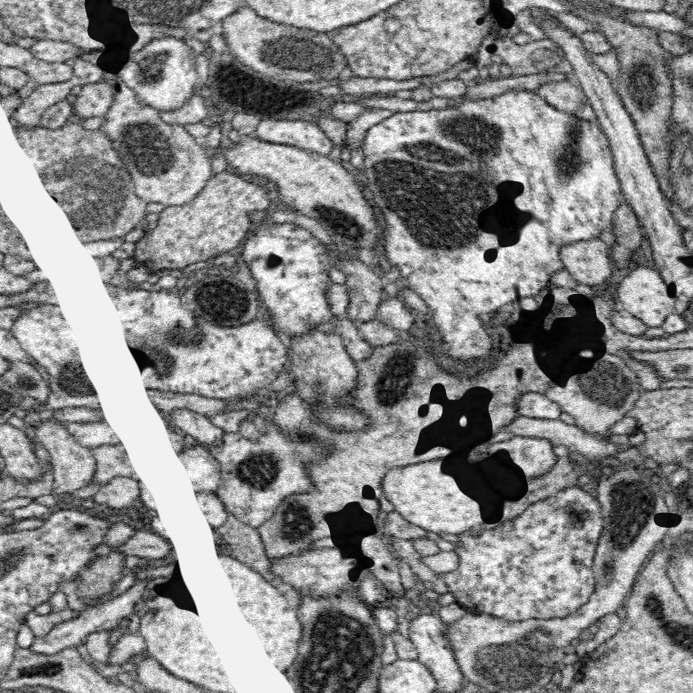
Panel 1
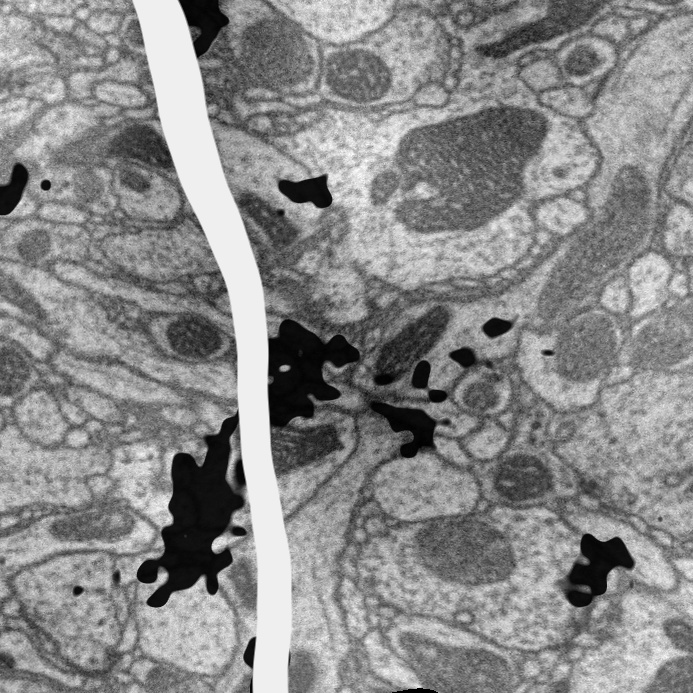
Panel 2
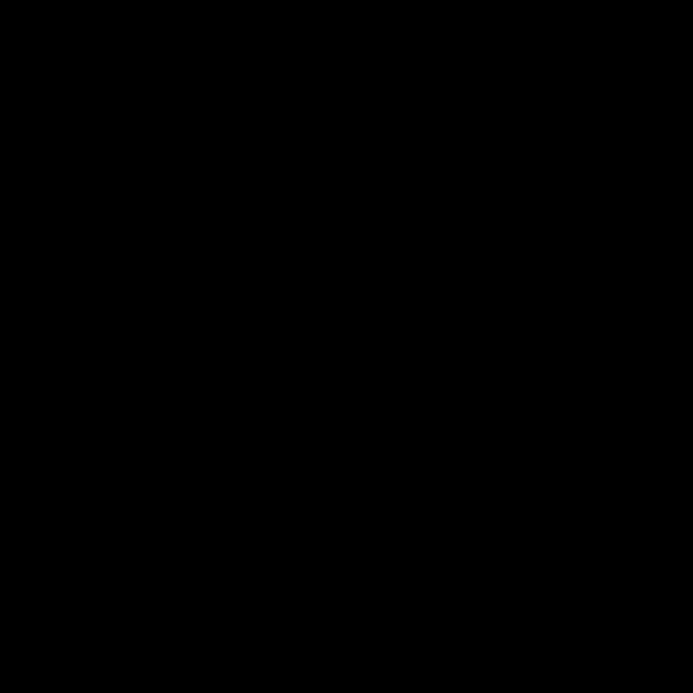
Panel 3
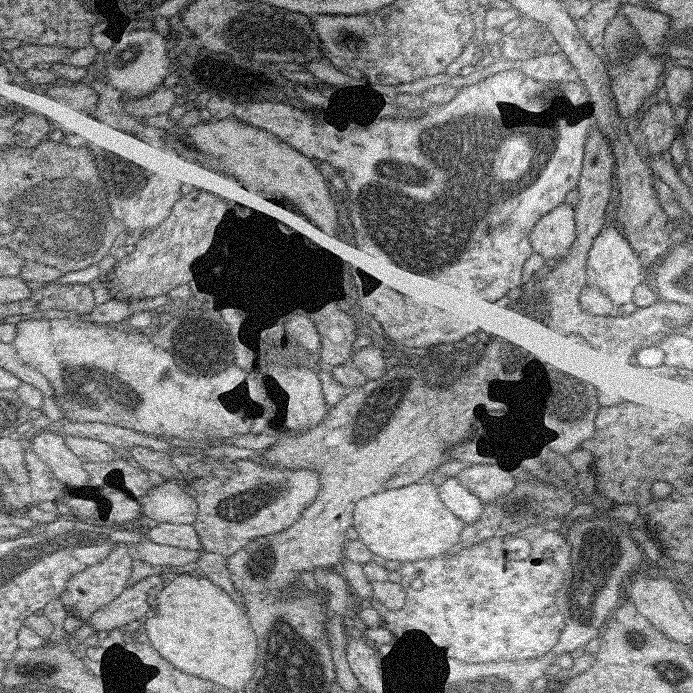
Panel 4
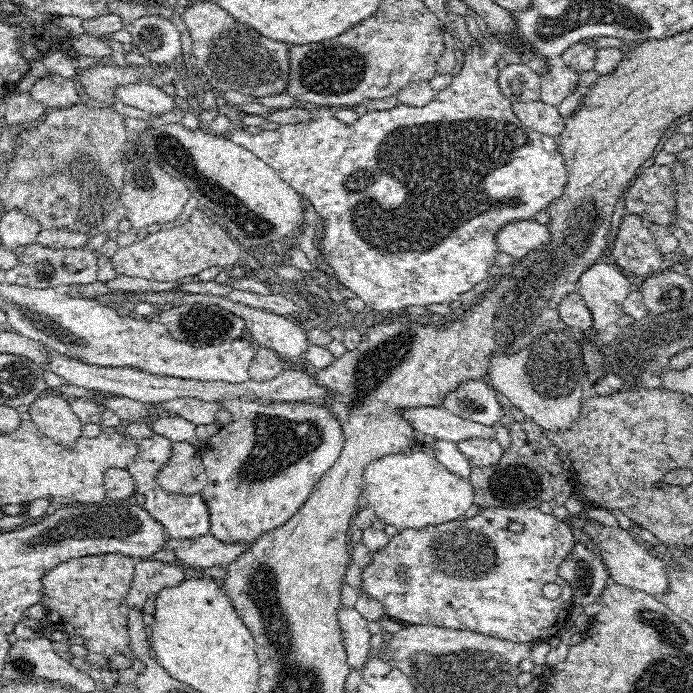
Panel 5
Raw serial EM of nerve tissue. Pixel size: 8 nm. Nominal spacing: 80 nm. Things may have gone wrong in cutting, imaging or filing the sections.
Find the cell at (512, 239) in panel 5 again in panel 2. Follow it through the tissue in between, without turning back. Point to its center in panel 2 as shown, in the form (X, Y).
(561, 217)

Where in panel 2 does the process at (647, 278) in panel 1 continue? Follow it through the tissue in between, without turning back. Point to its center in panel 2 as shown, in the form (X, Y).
(651, 276)

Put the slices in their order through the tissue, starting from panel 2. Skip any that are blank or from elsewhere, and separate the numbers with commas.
2, 5, 4, 1

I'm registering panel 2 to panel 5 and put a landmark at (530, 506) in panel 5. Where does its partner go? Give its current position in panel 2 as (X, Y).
(539, 505)

